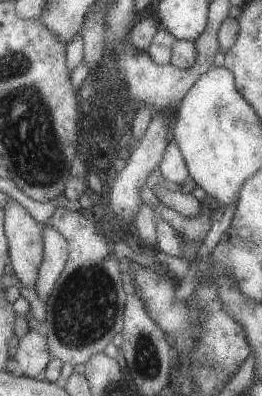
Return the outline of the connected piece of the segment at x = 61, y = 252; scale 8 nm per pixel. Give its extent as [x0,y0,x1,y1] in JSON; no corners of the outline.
[35,224,69,300]

